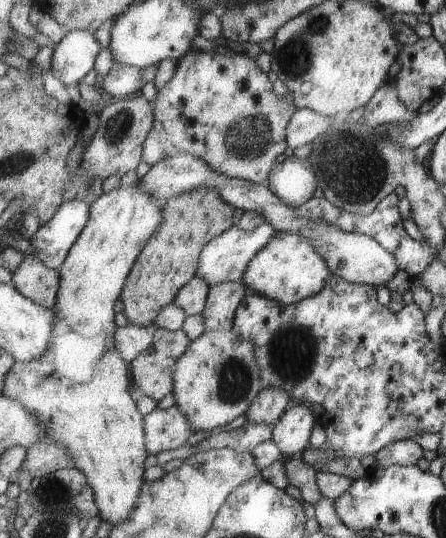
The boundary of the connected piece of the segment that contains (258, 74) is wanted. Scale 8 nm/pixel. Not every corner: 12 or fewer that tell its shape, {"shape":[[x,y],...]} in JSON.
{"shape":[[195,49],[143,161],[269,185],[299,108],[256,58]]}

